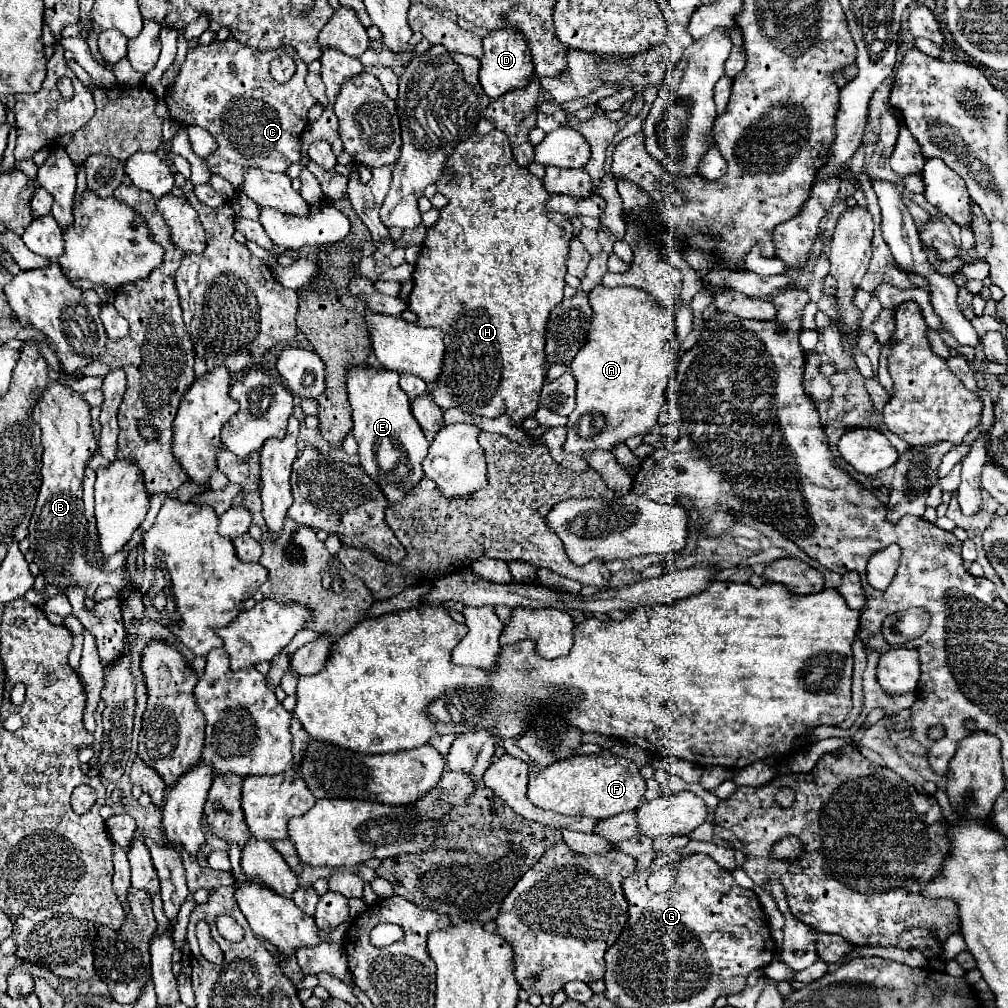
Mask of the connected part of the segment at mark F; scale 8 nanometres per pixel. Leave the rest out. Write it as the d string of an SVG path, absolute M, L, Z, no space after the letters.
M608 750L554 761L540 773L530 775L528 781L528 799L536 807L562 815L584 815L594 819L608 819L618 813L638 809L644 799L644 791L646 781L640 775L640 769L630 759L613 755Z

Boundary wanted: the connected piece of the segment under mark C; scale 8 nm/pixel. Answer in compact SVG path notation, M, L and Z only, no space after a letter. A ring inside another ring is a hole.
M236 39L212 41L210 45L198 45L194 49L188 49L188 55L180 65L180 75L176 83L166 91L164 99L172 119L198 125L210 135L214 135L214 139L218 141L218 153L206 157L206 163L214 175L220 175L234 187L238 187L242 185L242 171L246 169L286 171L288 165L300 161L300 135L308 125L308 109L316 103L304 83L306 73L308 65L298 57L294 47L258 51L242 45ZM278 55L290 55L296 61L298 71L288 83L276 83L270 75L270 61Z

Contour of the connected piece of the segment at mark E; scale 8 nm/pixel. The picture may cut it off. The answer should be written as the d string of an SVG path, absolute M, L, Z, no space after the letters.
M348 365L348 401L352 407L352 433L358 441L362 469L378 481L390 503L400 501L424 477L422 459L428 453L428 441L412 417L410 399L398 385L398 373L376 369L372 365Z

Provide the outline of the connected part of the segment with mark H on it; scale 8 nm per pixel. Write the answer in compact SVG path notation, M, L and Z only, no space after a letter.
M492 129L488 135L478 135L472 133L466 141L458 143L452 155L448 157L442 175L436 181L436 191L440 191L446 199L448 205L440 211L438 223L426 229L426 239L422 243L422 251L414 269L414 289L408 299L408 309L418 315L418 325L428 325L428 327L440 327L444 331L444 341L446 341L446 361L444 361L444 371L440 379L436 381L434 387L434 401L442 409L450 407L460 407L466 413L476 413L480 417L498 417L502 413L510 415L512 421L520 427L524 417L532 417L538 409L538 399L540 399L540 389L546 377L546 355L544 355L544 333L546 333L546 321L550 315L550 309L562 301L562 289L564 289L564 275L566 275L566 253L568 253L568 243L574 237L574 227L568 221L564 213L554 213L546 207L548 203L548 193L542 185L542 179L532 175L528 167L520 167L514 157L512 149L508 143L508 137Z

